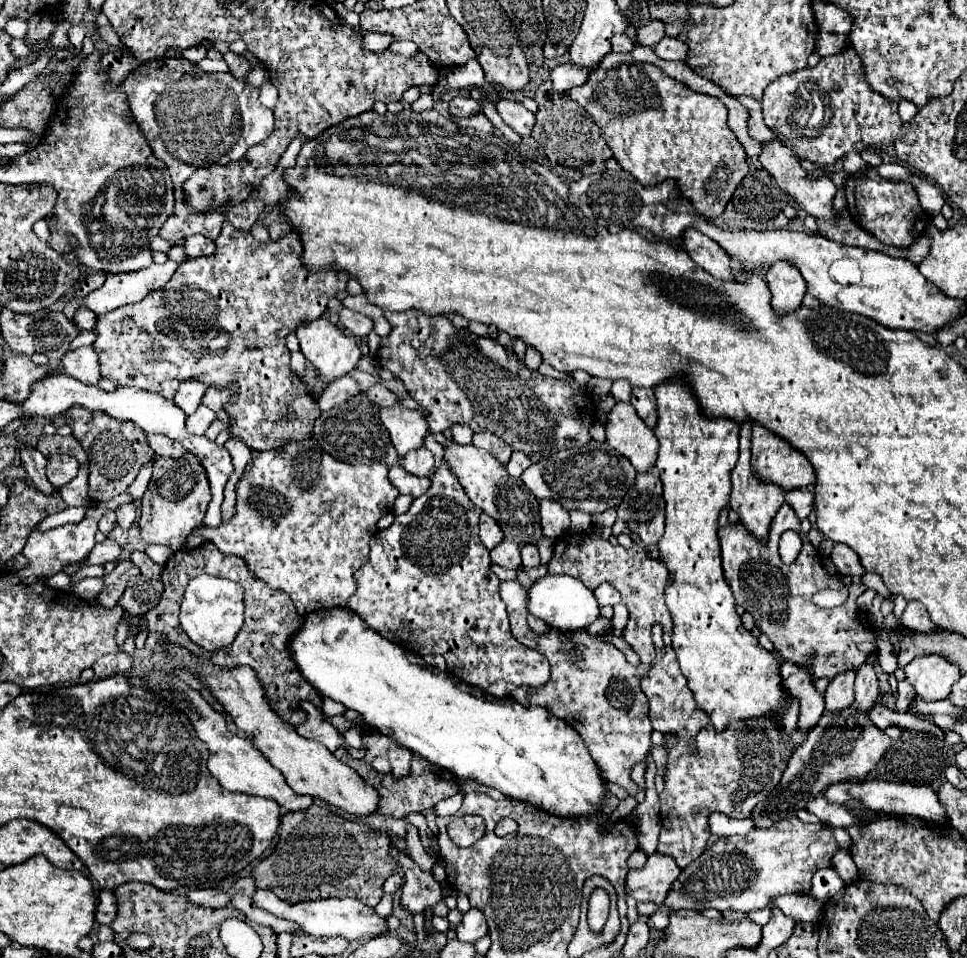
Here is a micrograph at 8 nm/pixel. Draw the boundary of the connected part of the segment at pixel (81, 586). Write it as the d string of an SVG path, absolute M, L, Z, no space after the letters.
M85 577L85 579L81 579L77 583L77 595L85 601L97 597L99 589L103 589L103 581L105 581L105 577Z

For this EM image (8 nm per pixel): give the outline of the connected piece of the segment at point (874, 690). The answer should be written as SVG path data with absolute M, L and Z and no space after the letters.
M873 651L867 657L867 661L859 667L857 677L855 677L855 707L857 707L857 711L863 711L863 713L867 713L873 707L873 703L879 695L875 663L877 663L877 651Z

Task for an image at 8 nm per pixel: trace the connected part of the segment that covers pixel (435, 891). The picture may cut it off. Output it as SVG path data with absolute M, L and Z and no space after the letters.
M391 847L391 855L399 861L405 873L405 885L401 895L401 907L409 913L423 913L427 907L437 905L443 899L443 887L433 879L431 873L421 871L403 851Z

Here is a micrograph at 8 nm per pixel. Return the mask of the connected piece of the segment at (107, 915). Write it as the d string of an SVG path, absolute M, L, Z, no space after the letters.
M99 891L99 905L97 905L97 921L99 923L111 923L115 919L117 905L115 905L115 893L113 891Z

